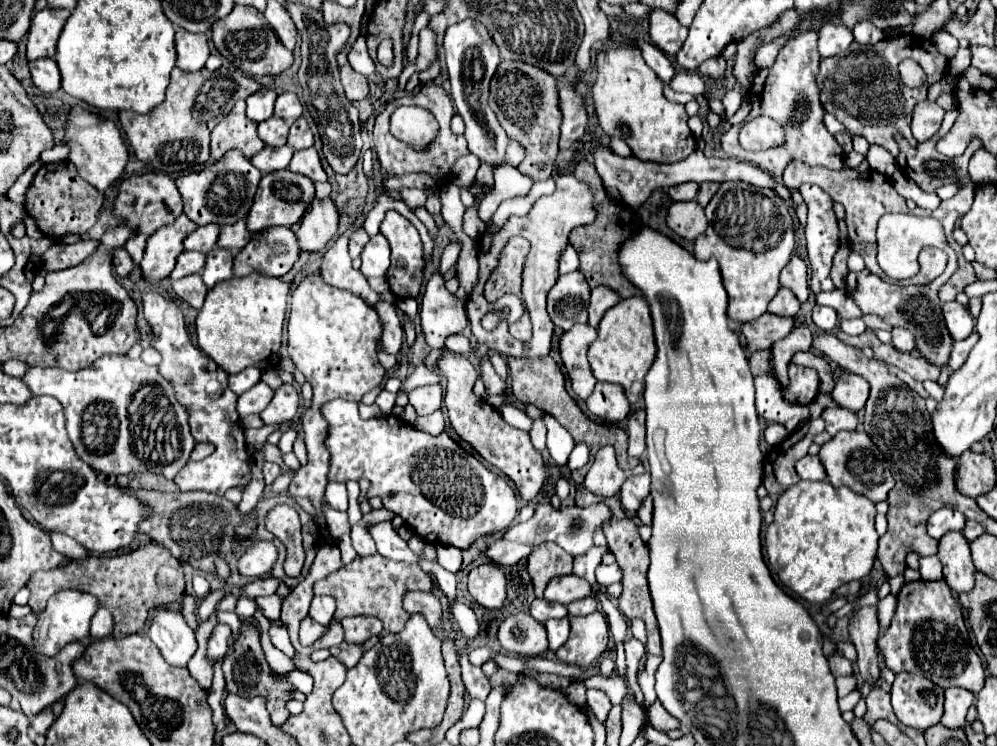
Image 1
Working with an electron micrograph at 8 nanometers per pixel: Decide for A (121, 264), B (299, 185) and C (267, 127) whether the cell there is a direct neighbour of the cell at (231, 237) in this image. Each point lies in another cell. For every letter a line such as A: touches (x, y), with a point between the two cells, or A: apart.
A: apart
B: touches (247, 227)
C: apart

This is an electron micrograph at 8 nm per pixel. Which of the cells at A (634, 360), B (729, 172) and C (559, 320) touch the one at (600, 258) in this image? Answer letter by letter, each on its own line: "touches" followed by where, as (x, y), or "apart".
A: touches (632, 296)
B: touches (598, 172)
C: touches (585, 278)

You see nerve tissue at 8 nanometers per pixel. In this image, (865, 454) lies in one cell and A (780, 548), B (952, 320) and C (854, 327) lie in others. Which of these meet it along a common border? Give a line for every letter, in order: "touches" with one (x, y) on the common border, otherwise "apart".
A: touches (850, 489)
B: apart
C: apart

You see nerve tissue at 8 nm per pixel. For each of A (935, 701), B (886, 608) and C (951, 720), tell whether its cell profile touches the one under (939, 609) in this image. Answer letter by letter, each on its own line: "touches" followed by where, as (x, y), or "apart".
A: touches (924, 677)
B: touches (892, 615)
C: touches (961, 687)

